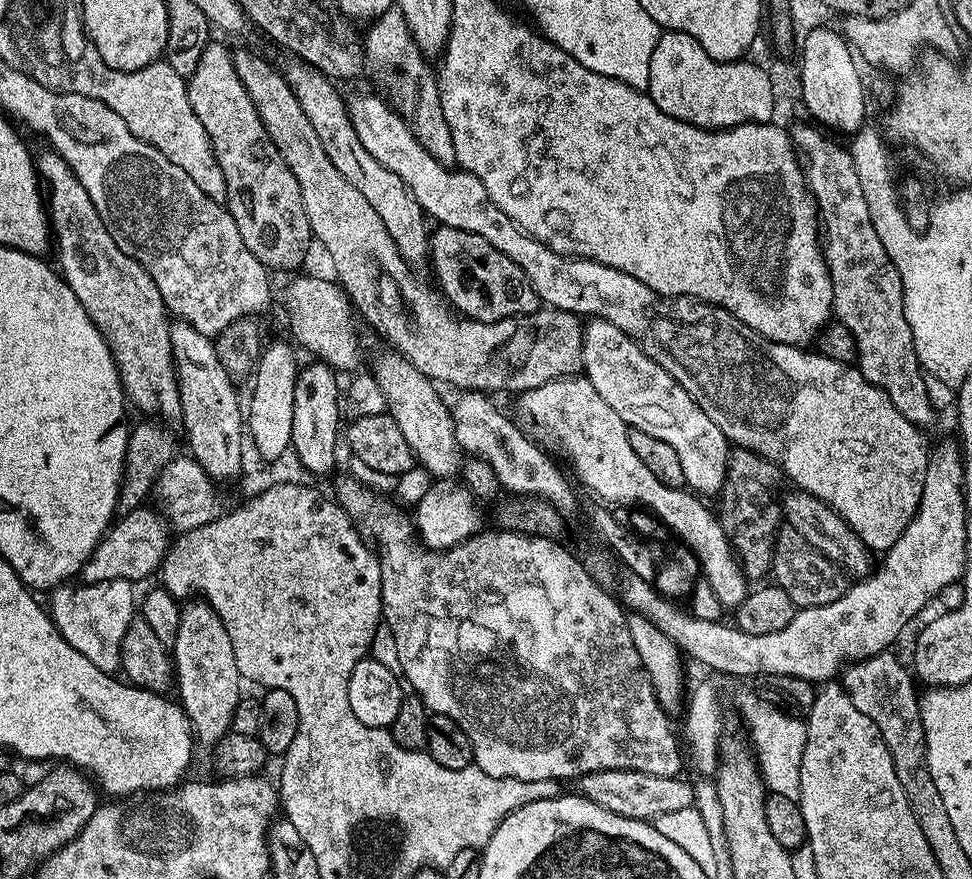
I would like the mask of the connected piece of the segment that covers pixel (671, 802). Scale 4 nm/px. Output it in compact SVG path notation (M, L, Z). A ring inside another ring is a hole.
M598 770L576 777L574 787L579 795L614 814L622 814L622 818L652 822L668 811L686 810L695 805L693 781L684 779L680 776L646 774L638 770Z

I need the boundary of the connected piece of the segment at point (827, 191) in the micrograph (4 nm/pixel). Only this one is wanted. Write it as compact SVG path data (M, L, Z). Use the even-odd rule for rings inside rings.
M796 124L790 128L790 135L792 144L796 147L796 155L800 158L800 167L804 169L808 193L816 199L818 224L822 229L822 251L832 283L832 315L846 326L846 330L850 330L854 338L855 363L860 373L888 395L890 402L894 402L894 406L902 414L902 418L906 418L915 428L928 430L928 427L938 419L938 413L930 402L930 394L926 394L924 372L914 350L910 322L906 322L902 278L890 254L886 254L886 246L882 246L882 238L878 238L874 222L870 222L870 206L866 202L862 182L858 182L858 170L854 170L851 151L845 145L843 148L842 145L835 144L830 137L823 136L824 132L819 127L813 127L808 124Z

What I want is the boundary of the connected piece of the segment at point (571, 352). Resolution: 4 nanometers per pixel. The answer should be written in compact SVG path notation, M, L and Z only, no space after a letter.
M236 48L232 54L234 68L238 70L238 78L242 78L242 86L246 86L246 94L250 94L250 102L258 110L274 146L282 154L286 166L290 166L290 174L298 178L298 186L302 194L302 202L306 210L306 218L312 227L313 237L328 251L332 259L335 279L341 288L348 293L353 309L361 317L364 316L389 340L391 347L405 356L415 368L437 385L453 384L456 390L472 389L487 394L494 392L529 392L531 388L542 386L546 382L556 380L559 376L575 373L581 367L580 351L584 329L582 320L575 312L563 312L557 308L541 307L529 316L511 316L493 324L484 324L481 320L461 318L446 303L439 291L427 288L415 276L413 265L405 262L398 246L394 246L394 238L390 238L390 230L382 226L382 218L378 218L378 210L358 194L358 190L346 178L342 178L342 170L330 162L330 154L322 150L322 138L314 134L314 126L310 126L310 118L302 110L292 87L288 85L287 75L276 68L271 68L262 57L248 48Z

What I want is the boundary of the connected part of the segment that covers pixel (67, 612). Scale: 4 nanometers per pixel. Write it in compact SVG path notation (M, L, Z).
M131 579L107 580L97 584L77 583L77 588L71 588L71 583L65 582L51 589L52 608L50 604L50 615L56 629L98 670L109 674L116 674L121 671L120 651L122 650L122 638L126 638L126 630L131 626L134 613L137 611L138 600L132 597Z

